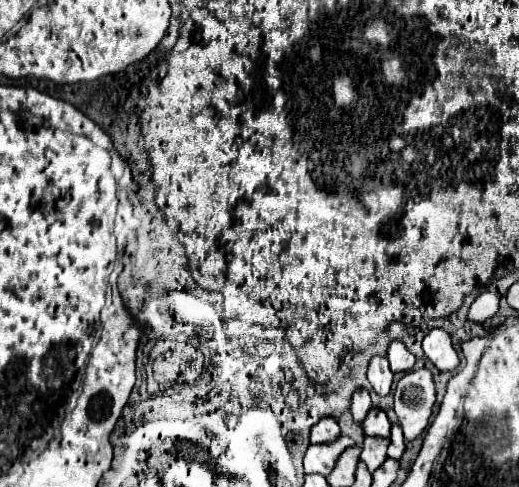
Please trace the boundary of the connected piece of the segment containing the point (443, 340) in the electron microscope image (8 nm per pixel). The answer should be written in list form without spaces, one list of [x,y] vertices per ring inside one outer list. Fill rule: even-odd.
[[[431,329],[423,339],[423,351],[427,359],[441,371],[453,371],[459,365],[457,351],[453,349],[451,337],[443,329]]]

